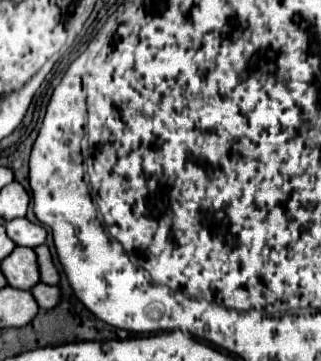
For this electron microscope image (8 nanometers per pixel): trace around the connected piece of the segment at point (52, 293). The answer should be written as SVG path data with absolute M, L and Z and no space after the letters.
M39 282L31 294L35 296L37 304L43 308L43 310L49 310L49 308L55 308L61 300L61 288L59 286L49 286L49 284L43 284Z

